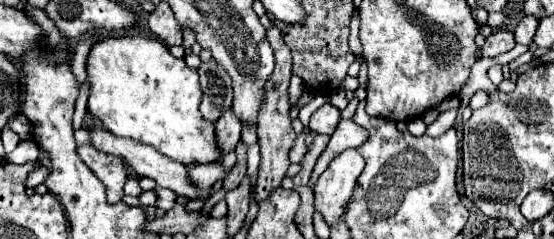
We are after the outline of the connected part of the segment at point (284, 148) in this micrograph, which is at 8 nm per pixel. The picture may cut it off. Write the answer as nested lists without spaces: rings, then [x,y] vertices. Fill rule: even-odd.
[[[273,26],[267,30],[271,48],[275,52],[275,72],[269,78],[269,84],[265,86],[265,108],[261,108],[261,116],[259,116],[259,126],[257,126],[257,134],[259,134],[259,146],[261,146],[261,164],[259,164],[259,176],[257,176],[257,184],[253,190],[253,200],[257,204],[261,204],[261,200],[267,200],[267,196],[271,196],[271,192],[275,188],[281,186],[283,178],[287,176],[287,168],[291,164],[289,160],[289,150],[295,144],[295,130],[291,126],[291,118],[289,118],[289,80],[291,80],[291,52],[289,48],[285,48],[283,36],[281,32]]]

